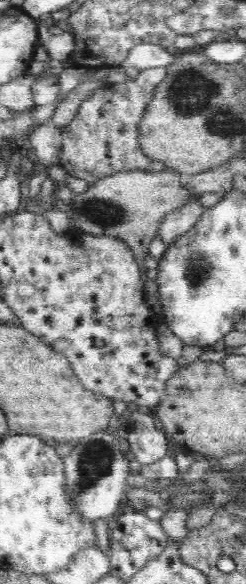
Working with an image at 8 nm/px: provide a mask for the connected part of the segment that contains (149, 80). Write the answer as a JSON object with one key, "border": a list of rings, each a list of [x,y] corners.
{"border":[[[154,67],[141,70],[136,79],[128,78],[125,83],[105,85],[97,88],[80,106],[76,117],[61,129],[62,148],[58,164],[64,167],[70,175],[77,179],[85,179],[90,185],[97,180],[131,170],[147,170],[160,172],[166,167],[163,162],[153,160],[145,155],[140,148],[138,125],[143,119],[145,109],[149,107],[155,88],[166,76],[165,67]]]}

